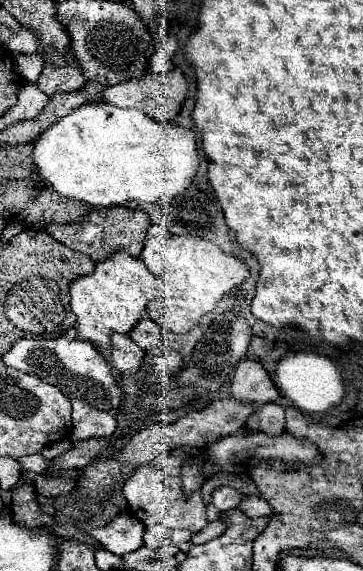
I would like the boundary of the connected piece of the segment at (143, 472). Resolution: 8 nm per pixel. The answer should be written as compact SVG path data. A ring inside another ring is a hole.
M174 449L172 453L162 457L162 465L150 463L150 465L138 467L134 471L134 475L124 484L122 491L132 513L136 517L140 517L144 525L150 525L150 527L146 527L146 533L144 533L146 547L152 547L152 549L168 547L170 545L168 529L172 529L174 545L180 545L180 543L190 541L194 533L202 531L208 525L206 523L206 505L202 501L200 491L192 493L190 497L184 497L180 491L180 463L184 461L184 457L186 457L186 453L182 449Z

